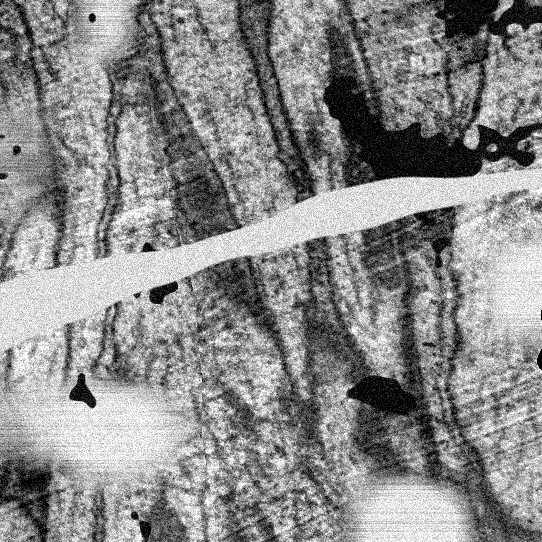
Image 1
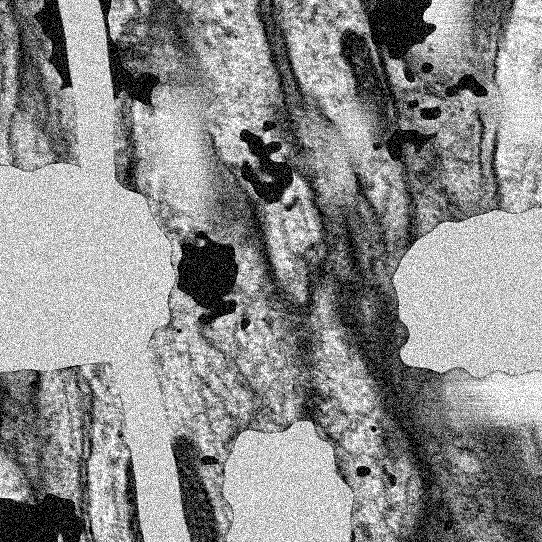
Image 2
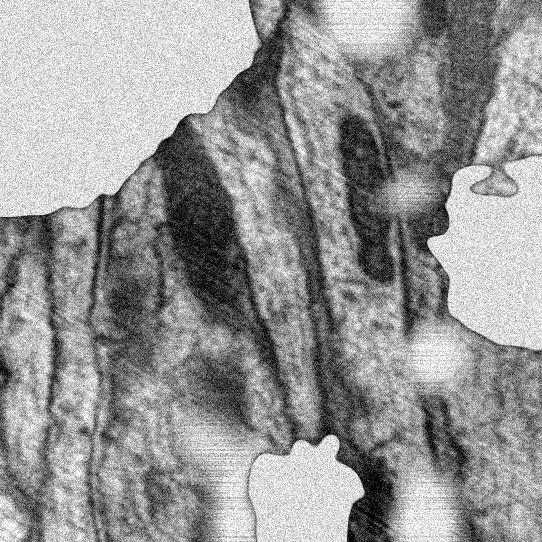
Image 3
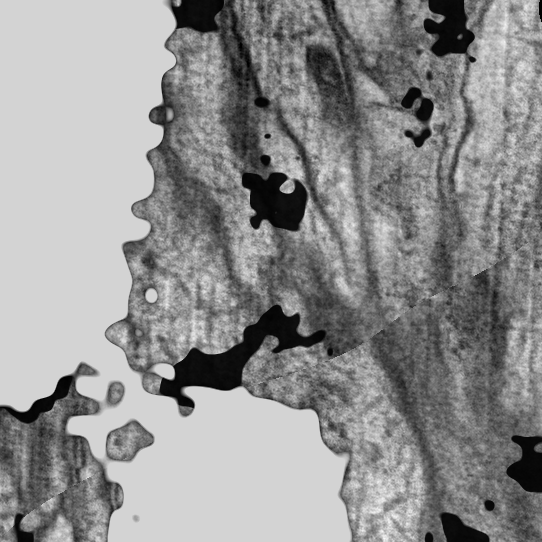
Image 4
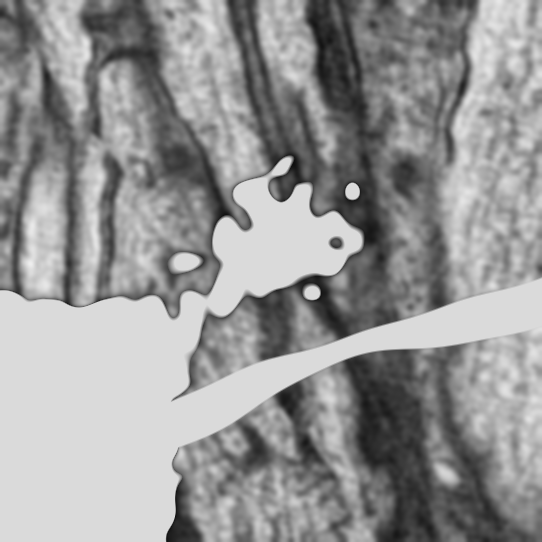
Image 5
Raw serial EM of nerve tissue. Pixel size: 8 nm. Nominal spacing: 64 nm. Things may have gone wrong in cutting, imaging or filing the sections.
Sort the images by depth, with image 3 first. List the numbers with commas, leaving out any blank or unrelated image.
3, 1, 5, 2, 4

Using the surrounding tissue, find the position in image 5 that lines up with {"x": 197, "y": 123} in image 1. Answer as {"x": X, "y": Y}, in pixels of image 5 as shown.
{"x": 180, "y": 102}

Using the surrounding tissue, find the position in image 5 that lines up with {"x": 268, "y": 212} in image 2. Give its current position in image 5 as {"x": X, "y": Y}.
{"x": 220, "y": 158}

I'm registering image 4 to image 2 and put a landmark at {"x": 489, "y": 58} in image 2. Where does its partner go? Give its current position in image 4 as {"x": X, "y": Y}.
{"x": 458, "y": 72}

